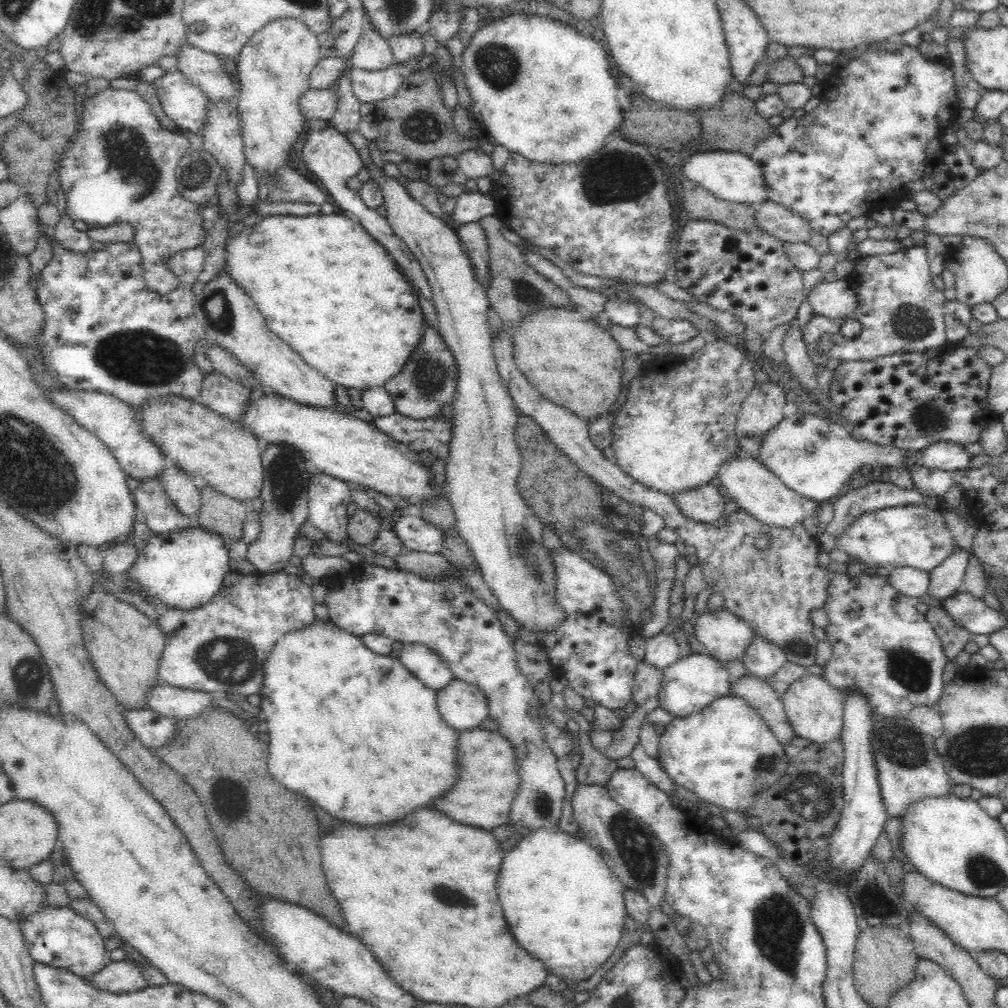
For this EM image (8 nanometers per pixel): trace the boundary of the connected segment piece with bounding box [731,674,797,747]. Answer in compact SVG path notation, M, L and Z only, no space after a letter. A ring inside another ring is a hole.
M750 674L733 680L731 692L743 698L766 721L780 745L786 747L797 736L785 713L784 703L768 683Z

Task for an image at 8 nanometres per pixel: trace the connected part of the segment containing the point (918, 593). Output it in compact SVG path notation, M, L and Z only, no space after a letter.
M894 567L890 571L889 583L903 595L920 598L928 595L929 572L922 572L912 567Z

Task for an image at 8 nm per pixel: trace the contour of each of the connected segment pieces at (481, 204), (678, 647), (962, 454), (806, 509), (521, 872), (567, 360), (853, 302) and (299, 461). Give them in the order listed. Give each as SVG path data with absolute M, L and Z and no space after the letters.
M464 188L463 192L456 197L451 217L458 224L478 221L481 217L493 213L493 203L490 198L489 193L483 194Z
M660 632L646 639L644 661L662 671L680 659L684 651L685 647L672 634Z
M940 441L920 451L919 463L928 468L939 468L950 472L968 469L972 458L964 445L950 441Z
M750 456L726 460L716 476L716 483L726 488L726 495L735 500L742 510L770 527L790 528L803 524L808 518L816 516L822 506L788 488L765 464Z
M539 828L538 830L534 830L529 834L525 834L512 849L507 851L504 855L504 860L502 861L499 873L498 896L500 896L502 908L504 908L506 922L508 922L510 930L512 930L516 942L518 942L522 948L526 948L534 958L540 958L550 973L568 980L570 985L579 983L584 979L590 978L590 976L592 976L592 974L594 974L594 972L612 956L614 948L616 948L618 942L620 942L622 930L624 929L624 920L627 915L624 887L620 880L614 878L610 867L608 867L606 861L602 858L602 855L585 838L581 839L576 835L572 835L566 831L560 831L560 829L557 828Z
M546 308L526 316L511 334L514 341L515 363L529 383L548 401L572 412L584 422L591 423L604 414L614 412L612 408L622 388L624 353L612 336L589 317L590 314L581 309Z
M849 279L834 282L820 282L812 288L807 300L813 307L813 314L828 319L852 319L858 308L858 296L850 286Z
M268 442L261 451L261 463L265 472L260 496L263 501L261 531L255 542L249 544L247 555L247 560L252 563L257 574L282 571L289 564L295 538L300 533L301 525L307 523L312 469L301 452L291 444Z

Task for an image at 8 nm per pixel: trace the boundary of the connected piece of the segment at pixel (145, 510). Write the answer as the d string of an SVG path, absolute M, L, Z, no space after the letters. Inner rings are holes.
M158 478L140 482L136 489L135 508L156 535L185 531L198 525L195 518L183 515L176 508Z

